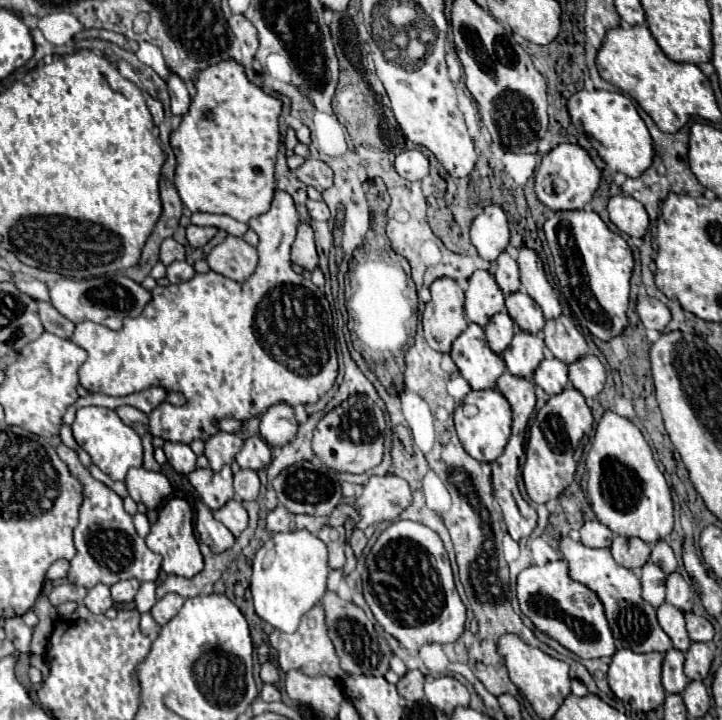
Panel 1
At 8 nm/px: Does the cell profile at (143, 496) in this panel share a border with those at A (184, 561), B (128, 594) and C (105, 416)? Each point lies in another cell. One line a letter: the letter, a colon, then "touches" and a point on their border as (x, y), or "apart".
A: touches (163, 502)
B: apart
C: touches (131, 468)

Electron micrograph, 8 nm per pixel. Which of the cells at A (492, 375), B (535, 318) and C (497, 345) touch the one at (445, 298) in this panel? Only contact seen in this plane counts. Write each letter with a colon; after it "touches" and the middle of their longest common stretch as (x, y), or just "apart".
A: touches (458, 336)
B: apart
C: apart

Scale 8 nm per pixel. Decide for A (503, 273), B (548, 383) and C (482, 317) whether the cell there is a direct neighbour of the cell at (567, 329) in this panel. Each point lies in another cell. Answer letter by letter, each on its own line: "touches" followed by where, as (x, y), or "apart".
A: apart
B: touches (561, 361)
C: apart

